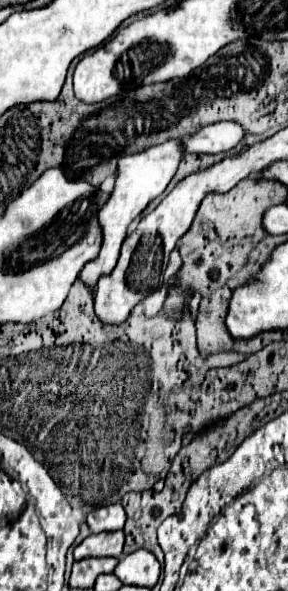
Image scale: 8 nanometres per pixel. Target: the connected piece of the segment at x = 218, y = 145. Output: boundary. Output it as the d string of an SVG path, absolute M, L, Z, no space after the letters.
M220 121L208 127L202 127L198 133L190 135L184 141L186 153L224 153L234 149L242 139L246 131L238 123L232 121Z

